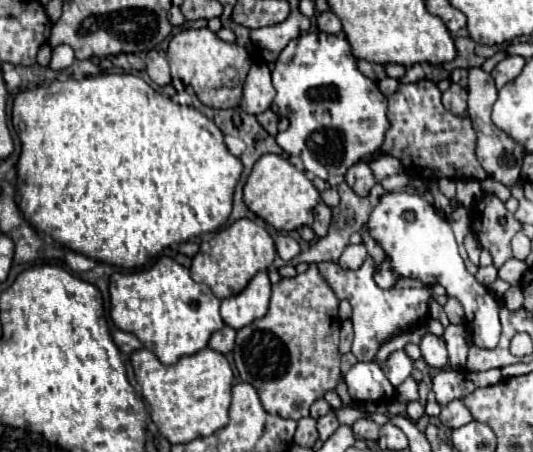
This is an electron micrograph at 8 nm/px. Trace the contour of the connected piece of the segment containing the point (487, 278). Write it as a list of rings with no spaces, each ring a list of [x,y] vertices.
[[[488,265],[488,267],[480,267],[478,269],[478,273],[474,275],[482,285],[492,285],[494,283],[494,279],[496,279],[496,275],[498,275],[498,269],[494,267],[494,265]]]

